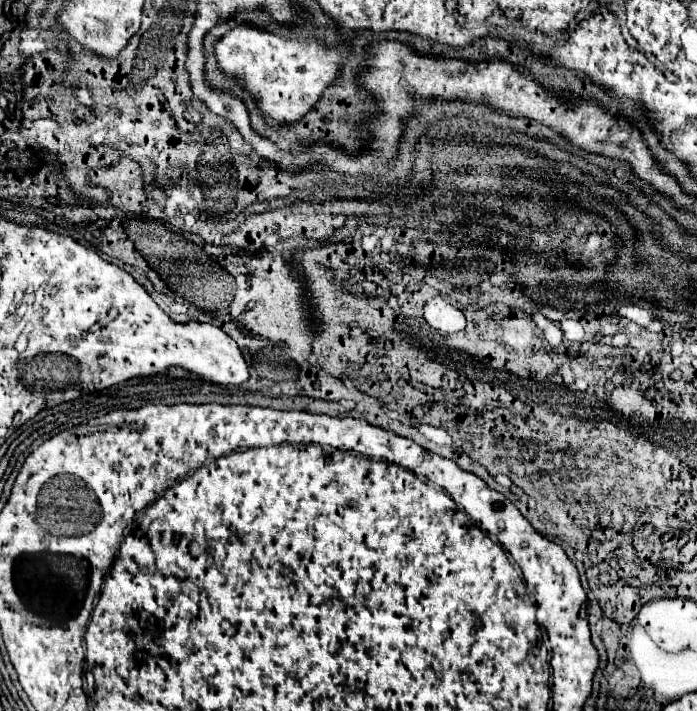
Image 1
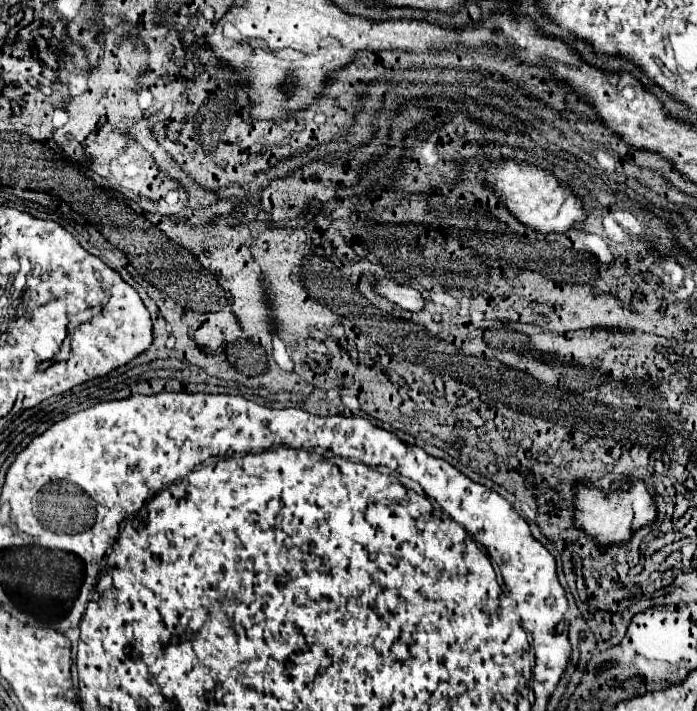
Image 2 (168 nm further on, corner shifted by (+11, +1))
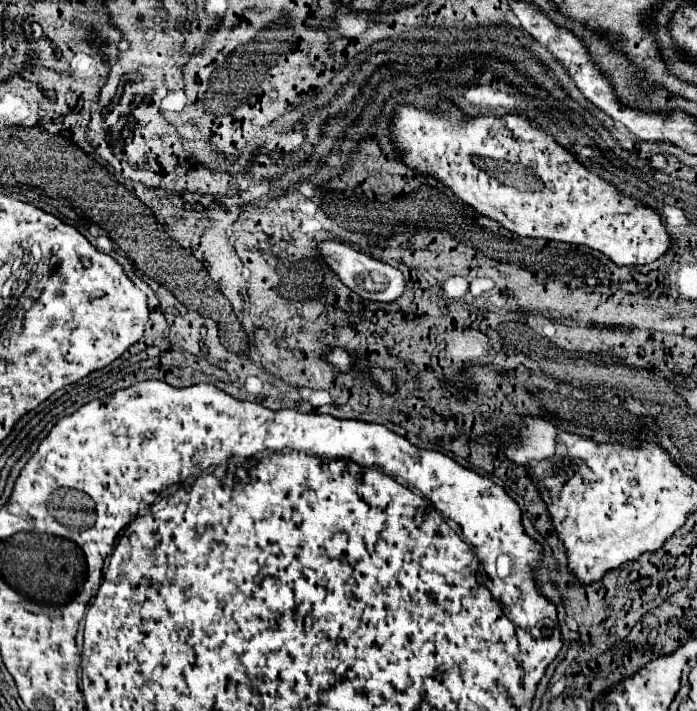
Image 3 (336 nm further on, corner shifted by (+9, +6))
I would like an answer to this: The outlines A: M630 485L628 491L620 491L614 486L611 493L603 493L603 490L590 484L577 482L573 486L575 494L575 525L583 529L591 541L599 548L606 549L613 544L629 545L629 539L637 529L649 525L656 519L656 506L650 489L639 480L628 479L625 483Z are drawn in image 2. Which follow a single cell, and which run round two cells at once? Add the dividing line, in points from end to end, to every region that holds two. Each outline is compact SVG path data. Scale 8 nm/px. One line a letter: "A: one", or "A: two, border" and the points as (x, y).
A: one

